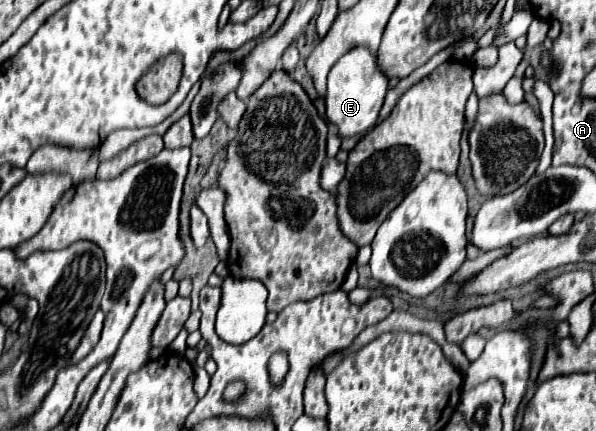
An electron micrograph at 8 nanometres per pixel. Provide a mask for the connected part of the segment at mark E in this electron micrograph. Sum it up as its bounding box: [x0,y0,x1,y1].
[326,47,388,139]

